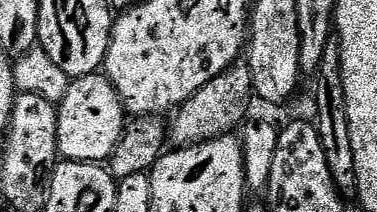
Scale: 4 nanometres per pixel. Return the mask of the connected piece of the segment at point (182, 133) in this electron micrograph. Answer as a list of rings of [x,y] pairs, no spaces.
[[[231,67],[218,77],[213,77],[208,84],[188,98],[177,110],[178,118],[168,129],[168,137],[178,147],[198,145],[210,141],[213,137],[227,136],[238,124],[247,120],[246,104],[252,101],[250,74],[245,68]]]

